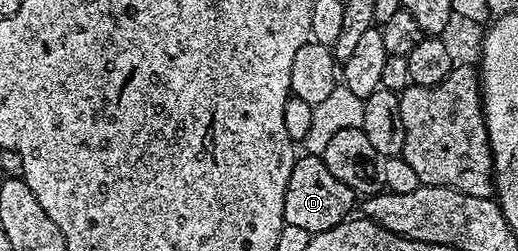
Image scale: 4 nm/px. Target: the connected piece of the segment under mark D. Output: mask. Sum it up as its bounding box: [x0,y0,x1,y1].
[284,153,356,235]

